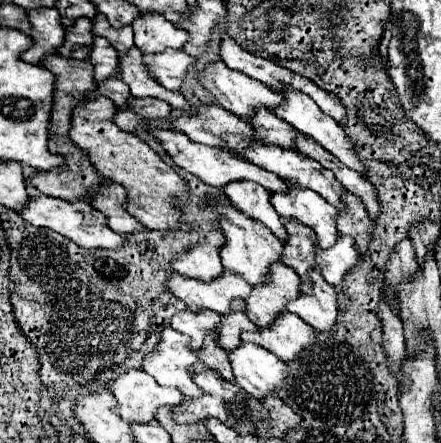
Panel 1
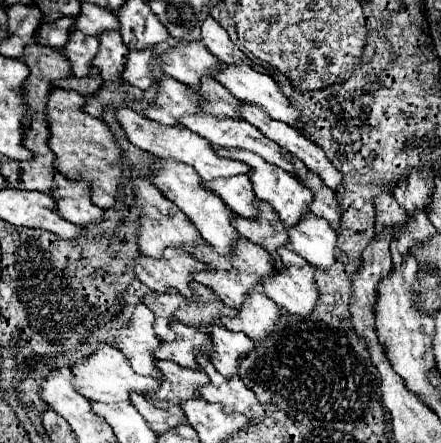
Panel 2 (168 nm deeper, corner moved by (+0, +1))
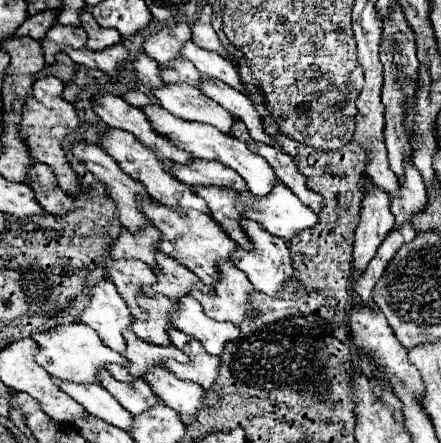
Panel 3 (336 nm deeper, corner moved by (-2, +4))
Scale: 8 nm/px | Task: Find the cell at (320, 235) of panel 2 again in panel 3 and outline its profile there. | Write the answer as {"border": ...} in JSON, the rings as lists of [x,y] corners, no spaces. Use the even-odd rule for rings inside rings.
{"border":[[[275,184],[273,192],[269,192],[269,196],[253,196],[249,190],[239,192],[239,196],[235,198],[235,204],[239,208],[239,212],[243,212],[243,216],[247,216],[249,220],[255,220],[257,224],[261,224],[269,234],[279,236],[283,240],[291,240],[293,236],[297,236],[301,230],[311,228],[317,222],[317,214],[311,212],[309,208],[305,208],[305,204],[301,204],[301,200],[297,196],[293,196],[293,192],[289,192],[289,188],[285,188],[285,184]]]}

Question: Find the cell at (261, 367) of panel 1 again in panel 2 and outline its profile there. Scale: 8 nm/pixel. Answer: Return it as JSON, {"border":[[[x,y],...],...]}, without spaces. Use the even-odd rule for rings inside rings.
{"border":[[[213,325],[209,337],[213,341],[213,355],[209,357],[209,361],[227,379],[237,375],[241,357],[255,351],[255,343],[247,335],[227,331],[221,325]]]}

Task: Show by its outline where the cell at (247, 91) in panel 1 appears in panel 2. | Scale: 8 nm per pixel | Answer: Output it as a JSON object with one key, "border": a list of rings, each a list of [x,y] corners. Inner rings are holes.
{"border":[[[193,41],[193,43],[185,43],[179,45],[175,49],[169,49],[167,53],[163,53],[159,57],[163,71],[193,87],[199,89],[201,87],[201,79],[203,77],[215,77],[215,71],[221,71],[221,63],[215,55],[211,55],[211,51],[207,51],[207,47],[203,47],[201,41]]]}

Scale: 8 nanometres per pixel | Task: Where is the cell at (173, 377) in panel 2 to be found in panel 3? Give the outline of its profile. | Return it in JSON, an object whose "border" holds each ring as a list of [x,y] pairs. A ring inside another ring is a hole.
{"border":[[[131,330],[125,332],[125,344],[127,344],[125,358],[129,360],[129,364],[125,368],[109,364],[109,368],[107,368],[115,376],[115,380],[121,380],[121,382],[129,382],[131,378],[145,376],[145,372],[151,366],[163,366],[165,360],[169,360],[169,358],[175,358],[177,362],[189,362],[189,356],[183,354],[181,350],[177,350],[175,346],[149,344],[149,342],[137,338]]]}

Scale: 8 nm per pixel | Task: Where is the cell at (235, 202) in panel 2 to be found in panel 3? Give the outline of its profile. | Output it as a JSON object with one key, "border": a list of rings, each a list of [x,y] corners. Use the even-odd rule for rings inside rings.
{"border":[[[193,158],[193,164],[167,164],[167,168],[177,180],[183,180],[183,184],[187,186],[217,186],[237,192],[243,192],[247,188],[245,180],[237,172],[211,160]]]}

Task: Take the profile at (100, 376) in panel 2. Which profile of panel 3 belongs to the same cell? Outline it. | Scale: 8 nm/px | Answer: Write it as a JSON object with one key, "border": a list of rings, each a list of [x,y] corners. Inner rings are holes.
{"border":[[[73,322],[73,324],[63,324],[57,326],[53,330],[33,330],[31,338],[37,342],[39,352],[35,356],[35,362],[39,366],[43,366],[53,378],[59,380],[73,380],[73,382],[87,382],[87,384],[97,384],[97,374],[105,368],[107,362],[113,364],[127,364],[127,360],[113,352],[111,348],[107,348],[101,338],[97,336],[97,332],[93,332],[93,328],[89,328],[83,322]]]}

